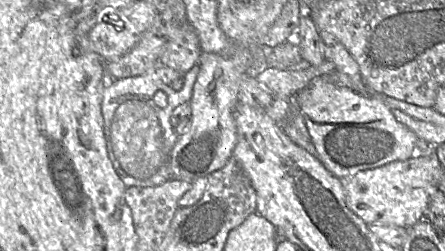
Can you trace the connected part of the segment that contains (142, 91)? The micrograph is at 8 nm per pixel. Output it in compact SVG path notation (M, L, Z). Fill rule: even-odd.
M198 65L190 68L183 75L182 89L175 91L161 81L156 68L157 66L135 77L107 80L103 87L101 112L108 156L127 188L155 187L172 179L170 153L178 136L170 116L176 107L190 102L199 72ZM157 92L163 92L167 96L167 105L164 108L158 107L154 102Z

